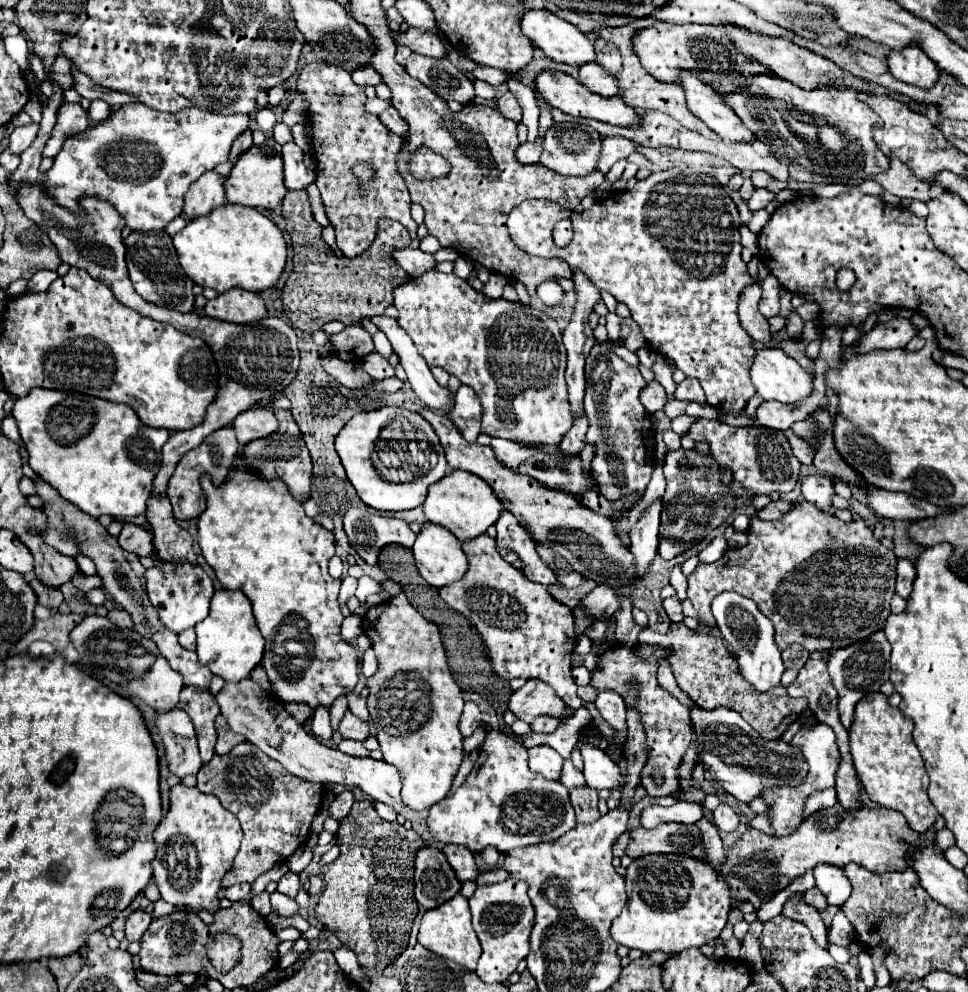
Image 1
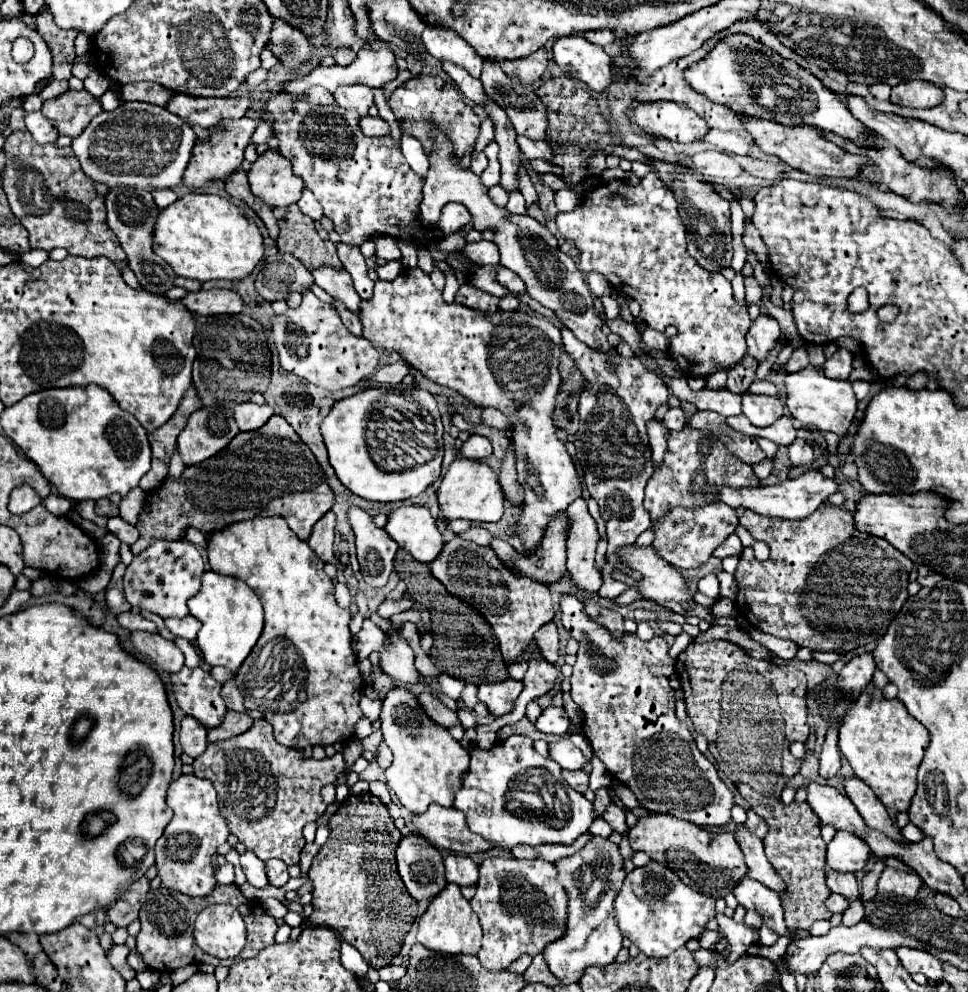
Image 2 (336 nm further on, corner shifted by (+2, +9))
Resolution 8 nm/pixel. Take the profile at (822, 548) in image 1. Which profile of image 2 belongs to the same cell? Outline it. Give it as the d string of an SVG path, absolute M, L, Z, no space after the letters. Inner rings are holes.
M823 504L807 520L771 520L755 512L745 510L739 518L741 526L749 530L753 538L763 540L771 548L769 560L761 562L753 556L753 548L743 548L735 580L739 584L739 614L757 630L773 634L777 638L793 640L797 646L805 646L819 652L851 652L873 640L881 640L887 626L897 616L907 594L907 578L913 568L911 560L887 540L855 530L853 514L841 506Z

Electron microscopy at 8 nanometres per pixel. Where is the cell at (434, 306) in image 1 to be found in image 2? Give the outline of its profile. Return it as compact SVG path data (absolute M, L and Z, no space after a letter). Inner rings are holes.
M405 268L395 280L377 280L373 296L361 302L361 324L363 336L379 348L395 350L413 370L417 370L423 378L441 384L459 392L477 408L497 408L511 422L511 444L517 458L517 474L519 484L525 488L525 508L519 518L519 536L523 538L525 550L531 554L537 550L543 532L547 528L547 520L565 510L577 496L581 496L581 482L569 456L565 442L557 436L557 426L553 420L553 410L557 404L557 394L561 386L559 376L559 356L561 356L561 330L553 326L539 314L523 312L523 310L497 310L493 314L467 308L463 304L447 304L443 300L441 290L437 290L421 268ZM505 388L511 392L517 402L505 402Z

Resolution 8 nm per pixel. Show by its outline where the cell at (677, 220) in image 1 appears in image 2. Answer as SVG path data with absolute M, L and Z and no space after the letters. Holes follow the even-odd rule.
M651 170L635 186L623 180L601 184L589 190L573 212L559 212L555 220L561 236L567 240L573 238L575 248L579 250L581 272L599 272L621 294L637 300L641 306L639 318L645 326L657 332L665 332L667 326L677 328L677 334L669 338L669 356L685 376L709 376L717 370L735 368L747 354L745 334L751 326L747 304L739 304L735 300L731 282L723 274L701 268L687 254L685 224L679 214L679 204L673 190L657 176L655 170Z

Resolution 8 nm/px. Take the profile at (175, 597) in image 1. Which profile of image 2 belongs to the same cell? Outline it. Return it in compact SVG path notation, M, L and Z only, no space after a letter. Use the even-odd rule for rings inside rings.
M157 540L127 566L123 576L125 598L133 608L149 610L161 618L183 618L189 614L187 600L201 590L205 562L189 540Z

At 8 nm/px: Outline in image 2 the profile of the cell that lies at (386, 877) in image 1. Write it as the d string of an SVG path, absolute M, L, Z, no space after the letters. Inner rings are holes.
M369 792L359 796L351 794L331 816L327 828L329 840L325 848L321 848L321 852L313 858L313 864L309 868L309 878L313 882L313 914L309 916L309 922L313 926L327 926L339 932L345 942L361 952L369 966L387 966L399 954L405 936L409 934L417 918L417 902L411 898L403 880L399 878L395 862L395 850L401 840L401 832L395 828L395 822L389 816L385 804L381 800L375 800L375 796L371 796Z

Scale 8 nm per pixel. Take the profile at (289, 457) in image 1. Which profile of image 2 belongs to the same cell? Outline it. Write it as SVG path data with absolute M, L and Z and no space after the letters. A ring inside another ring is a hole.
M271 416L267 424L263 424L259 430L251 432L239 432L225 450L221 450L217 456L195 464L187 466L181 478L177 480L165 480L159 488L155 488L149 496L149 506L145 500L143 512L139 514L137 530L139 530L139 540L131 546L133 556L139 552L147 550L155 540L181 540L185 538L185 530L197 528L203 534L209 534L213 530L225 528L233 522L247 520L253 516L283 516L291 530L297 532L301 540L307 540L311 534L313 524L331 510L335 498L331 488L325 482L323 470L317 464L315 456L311 450L303 444L303 440L297 436L297 432L289 426L289 422L281 416Z

